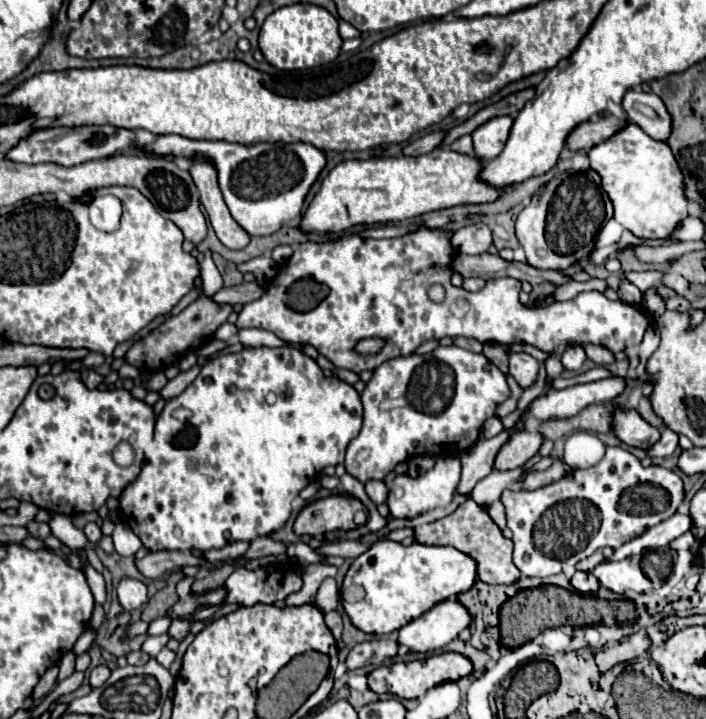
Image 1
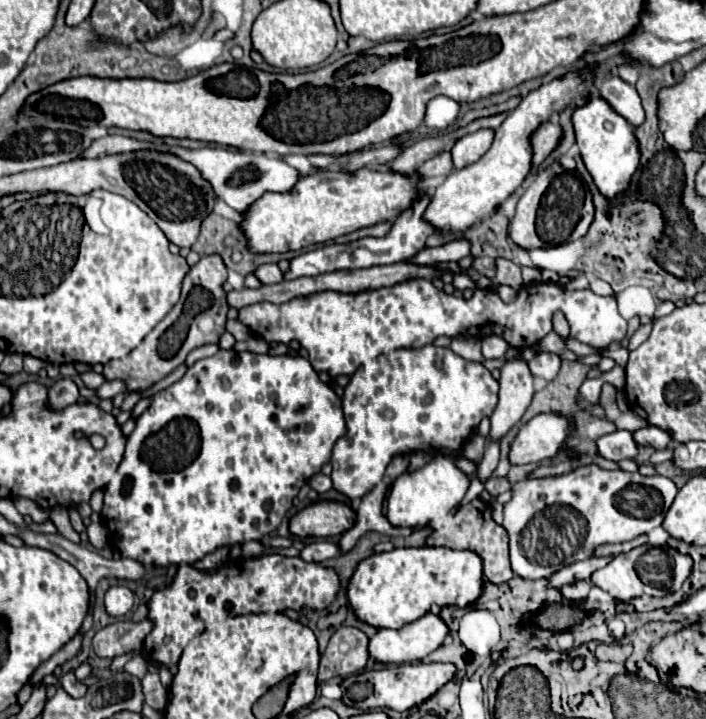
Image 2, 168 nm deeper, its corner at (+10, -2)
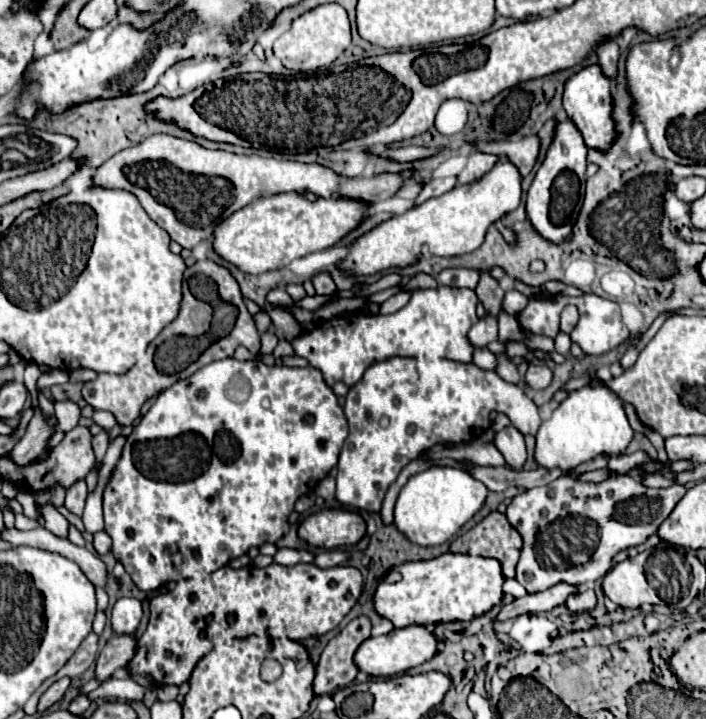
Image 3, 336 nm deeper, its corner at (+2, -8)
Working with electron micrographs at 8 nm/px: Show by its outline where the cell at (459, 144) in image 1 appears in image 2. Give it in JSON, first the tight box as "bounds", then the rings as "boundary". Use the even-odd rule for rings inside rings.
{"bounds":[418,152,454,178],"boundary":[[[448,152],[444,154],[438,154],[430,160],[426,160],[420,168],[418,168],[418,176],[420,178],[446,178],[450,172],[454,172],[454,164],[452,164],[452,158]]]}

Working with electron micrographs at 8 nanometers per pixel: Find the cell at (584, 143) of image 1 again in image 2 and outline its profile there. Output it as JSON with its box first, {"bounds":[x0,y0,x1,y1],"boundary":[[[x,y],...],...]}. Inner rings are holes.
{"bounds":[530,118,562,168],"boundary":[[[556,118],[544,122],[542,126],[538,126],[538,130],[534,130],[534,134],[530,136],[530,146],[534,150],[532,168],[536,168],[544,162],[544,158],[558,146],[560,136],[562,136],[562,128]]]}

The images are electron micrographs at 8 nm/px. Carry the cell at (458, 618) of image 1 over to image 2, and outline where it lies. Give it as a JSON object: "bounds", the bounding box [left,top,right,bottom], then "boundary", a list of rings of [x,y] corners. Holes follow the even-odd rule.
{"bounds":[368,612,448,664],"boundary":[[[428,612],[422,618],[406,624],[398,630],[378,628],[378,632],[368,642],[368,650],[370,650],[370,658],[380,664],[406,664],[406,662],[420,660],[420,658],[428,656],[430,652],[434,652],[444,642],[446,636],[448,636],[446,624],[440,620],[440,616]]]}

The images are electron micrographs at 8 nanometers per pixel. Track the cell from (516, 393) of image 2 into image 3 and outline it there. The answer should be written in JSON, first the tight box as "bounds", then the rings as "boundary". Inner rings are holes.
{"bounds":[494,426,526,470],"boundary":[[[506,426],[504,430],[496,432],[494,438],[494,446],[502,452],[502,456],[506,458],[506,462],[514,468],[514,470],[522,470],[522,464],[526,462],[526,444],[524,444],[524,436],[516,426]]]}

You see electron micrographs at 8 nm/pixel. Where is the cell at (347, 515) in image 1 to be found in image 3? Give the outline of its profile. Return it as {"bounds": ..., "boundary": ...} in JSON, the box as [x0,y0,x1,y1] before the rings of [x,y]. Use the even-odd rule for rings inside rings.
{"bounds":[298,510,366,548],"boundary":[[[322,510],[308,516],[300,528],[298,536],[316,548],[350,546],[362,540],[366,534],[366,522],[360,514],[350,510]]]}

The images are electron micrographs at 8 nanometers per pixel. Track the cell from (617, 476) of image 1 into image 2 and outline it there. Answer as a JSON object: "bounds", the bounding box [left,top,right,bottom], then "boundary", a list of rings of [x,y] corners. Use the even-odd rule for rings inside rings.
{"bounds":[504,466,678,578],"boundary":[[[580,466],[570,474],[548,478],[524,478],[512,486],[512,498],[504,504],[504,528],[510,534],[510,564],[520,578],[548,578],[560,568],[586,560],[596,546],[634,540],[640,534],[660,526],[678,488],[666,476],[642,476],[638,472],[602,470],[598,466]],[[538,516],[546,516],[546,530],[538,534],[538,550],[524,548],[522,532]],[[576,532],[576,538],[564,538],[566,544],[548,548],[562,534]]]}

